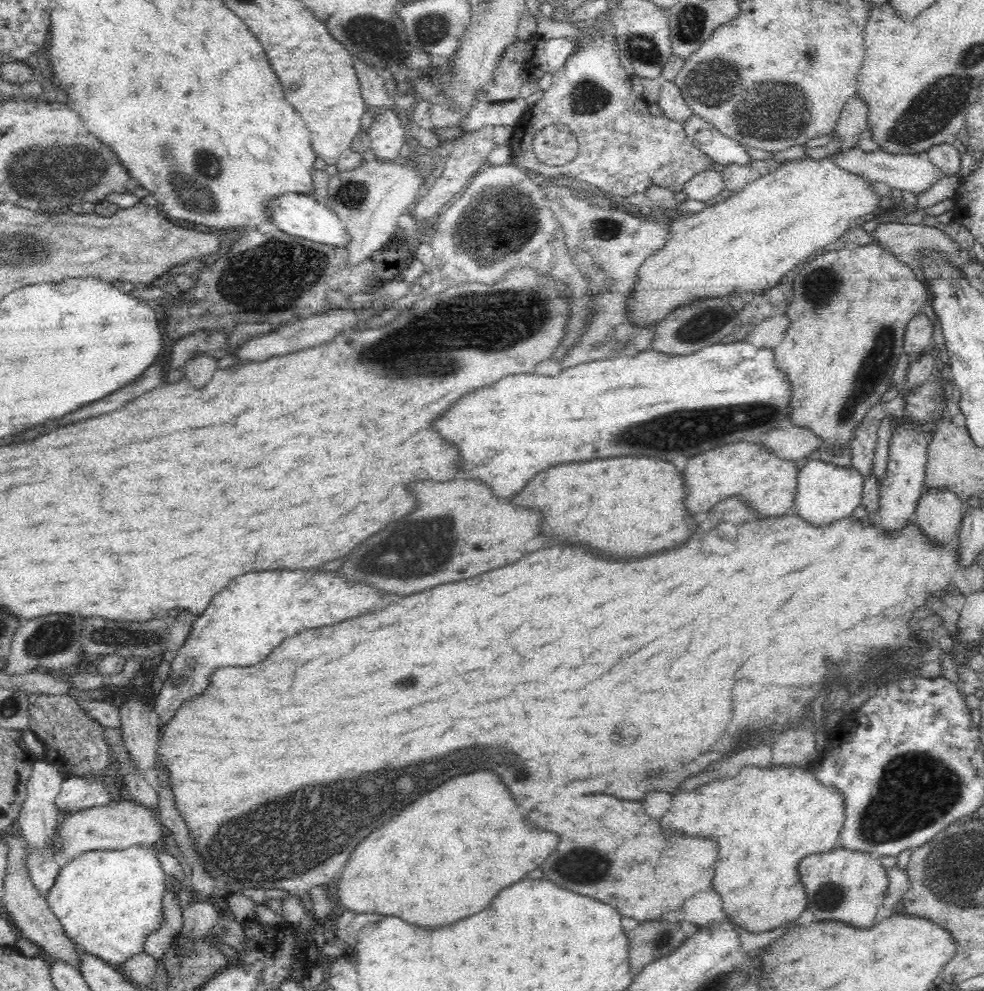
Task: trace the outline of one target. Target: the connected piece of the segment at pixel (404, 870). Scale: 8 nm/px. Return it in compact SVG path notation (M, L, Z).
M480 770L466 776L456 776L418 798L394 816L392 822L378 828L358 844L346 868L335 880L338 904L354 912L400 916L416 926L438 928L444 924L454 924L456 920L484 910L502 888L520 882L532 870L540 868L556 846L558 836L554 832L544 832L524 820L518 812L516 800L498 774L492 770Z

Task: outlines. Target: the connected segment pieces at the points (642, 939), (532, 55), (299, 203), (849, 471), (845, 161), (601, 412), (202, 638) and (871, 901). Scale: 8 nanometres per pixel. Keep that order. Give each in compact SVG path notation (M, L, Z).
M642 922L638 928L628 932L628 946L630 949L628 959L630 959L630 970L638 974L646 965L654 962L658 957L668 955L669 952L654 952L658 946L658 940L666 938L668 942L680 938L680 924L670 924L670 922Z
M533 37L528 40L516 39L509 44L502 53L502 60L497 65L490 84L484 85L481 90L481 99L490 102L504 102L514 100L520 92L524 82L539 81L548 72L554 75L566 64L566 60L572 56L577 44L572 37L543 39Z
M287 192L272 197L265 204L265 212L271 218L271 223L278 230L300 239L311 240L315 243L346 247L350 244L351 236L339 219L339 216L327 205L320 203L313 196L300 192Z
M812 459L798 472L798 484L794 505L802 519L812 525L832 524L836 520L850 517L862 502L864 475L856 467L837 466L836 464Z
M854 147L841 150L835 154L829 154L828 157L832 157L832 161L844 171L860 175L860 177L864 177L870 182L884 182L897 194L902 190L908 190L908 192L913 192L915 195L922 194L933 184L936 184L942 176L942 172L930 159L927 159L926 155L890 154L884 150L865 152L858 147Z
M729 340L714 343L701 348L688 356L668 356L662 352L640 351L636 356L620 356L612 360L596 360L578 364L574 368L568 368L560 372L558 376L536 376L536 374L520 374L520 376L508 376L500 380L498 384L492 384L490 388L482 388L478 392L472 392L464 396L464 400L456 402L452 406L452 412L448 416L440 418L436 422L436 430L446 440L454 442L456 448L462 452L462 470L468 474L468 478L476 478L486 482L494 496L500 498L512 498L518 494L538 472L546 470L548 466L556 466L562 462L580 462L580 460L592 460L592 458L610 458L610 456L656 456L660 460L674 460L674 456L684 454L689 459L706 450L712 450L716 446L737 443L738 441L758 441L758 438L774 428L784 427L790 418L790 398L792 398L792 385L786 377L786 373L780 372L780 368L774 362L774 349L756 348L752 343L742 340L731 342Z
M322 568L258 570L234 578L193 621L190 636L171 662L168 676L155 689L152 698L160 716L160 728L174 718L182 702L208 688L208 678L218 668L258 664L288 636L298 634L302 628L318 628L356 618L386 596L388 594L374 590L364 582L354 582L338 572L326 572Z
M842 846L803 858L799 874L806 887L807 908L816 921L842 921L861 929L874 924L890 886L887 869L879 858L872 853L848 850Z

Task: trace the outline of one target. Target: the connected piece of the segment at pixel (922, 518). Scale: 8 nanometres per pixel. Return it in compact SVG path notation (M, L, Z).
M924 487L921 499L916 505L914 520L934 543L952 544L960 532L964 504L956 493L946 487Z

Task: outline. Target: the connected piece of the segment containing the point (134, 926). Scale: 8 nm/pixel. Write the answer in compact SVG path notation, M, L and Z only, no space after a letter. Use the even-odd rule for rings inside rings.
M136 845L124 849L92 850L83 852L60 870L46 899L77 948L111 965L124 964L132 956L143 952L142 945L148 934L156 932L164 924L162 898L167 888L166 876L156 855L158 849L158 845Z

